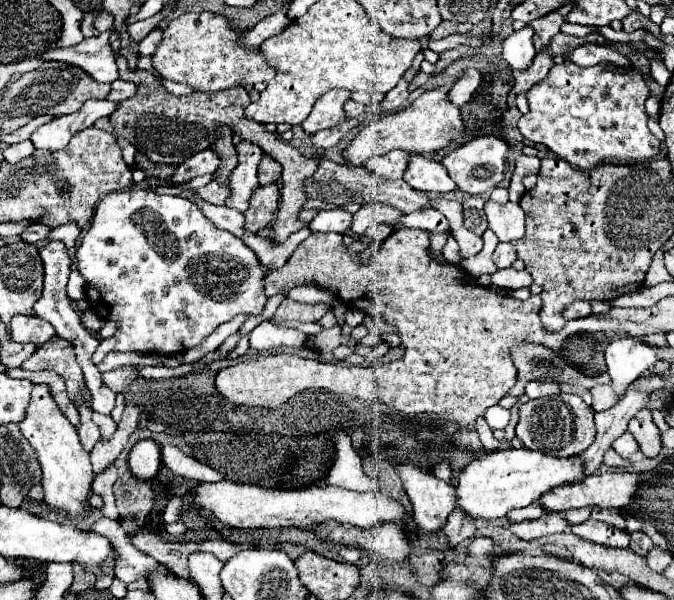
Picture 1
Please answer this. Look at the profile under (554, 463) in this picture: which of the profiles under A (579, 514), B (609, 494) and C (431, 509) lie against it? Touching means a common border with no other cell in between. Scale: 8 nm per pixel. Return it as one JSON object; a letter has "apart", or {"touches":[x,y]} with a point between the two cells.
{"A":"apart","B":{"touches":[562,485]},"C":{"touches":[456,496]}}

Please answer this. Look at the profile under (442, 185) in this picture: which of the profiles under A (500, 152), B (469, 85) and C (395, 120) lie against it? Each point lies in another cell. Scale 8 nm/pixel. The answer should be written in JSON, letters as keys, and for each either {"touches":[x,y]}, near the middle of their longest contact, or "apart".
{"A":{"touches":[448,174]},"B":"apart","C":{"touches":[418,154]}}

